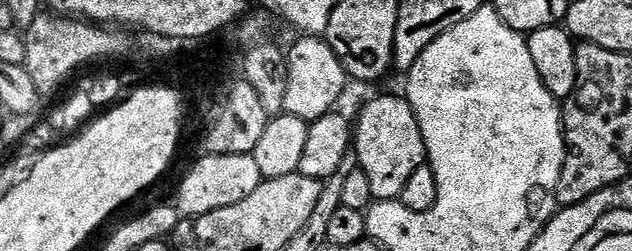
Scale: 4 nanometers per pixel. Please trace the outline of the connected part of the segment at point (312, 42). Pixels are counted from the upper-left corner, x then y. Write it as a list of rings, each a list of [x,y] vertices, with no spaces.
[[[299,37],[292,51],[286,52],[287,84],[285,85],[285,101],[283,111],[293,117],[301,117],[308,121],[320,119],[336,110],[335,102],[343,95],[349,84],[349,76],[341,61],[333,53],[323,37]]]

